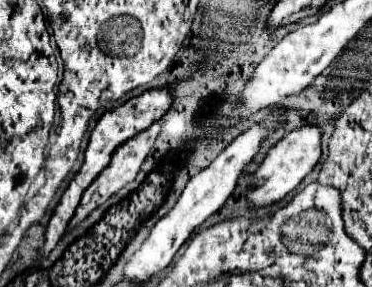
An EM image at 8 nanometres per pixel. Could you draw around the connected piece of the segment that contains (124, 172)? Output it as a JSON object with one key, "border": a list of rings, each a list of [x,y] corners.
{"border":[[[156,121],[152,127],[148,127],[146,131],[138,133],[136,137],[128,139],[126,143],[122,143],[122,145],[114,151],[110,165],[90,183],[88,191],[84,191],[82,201],[80,201],[80,205],[78,205],[78,209],[76,209],[76,215],[74,215],[74,217],[70,219],[70,223],[68,223],[68,231],[72,231],[78,223],[82,223],[96,207],[100,207],[102,203],[106,203],[106,201],[108,201],[114,193],[118,193],[126,183],[130,183],[130,181],[136,179],[136,175],[138,175],[138,171],[140,171],[140,167],[142,167],[146,155],[148,155],[148,153],[152,151],[152,147],[154,147],[154,141],[156,141],[158,133],[160,133],[160,121]]]}

